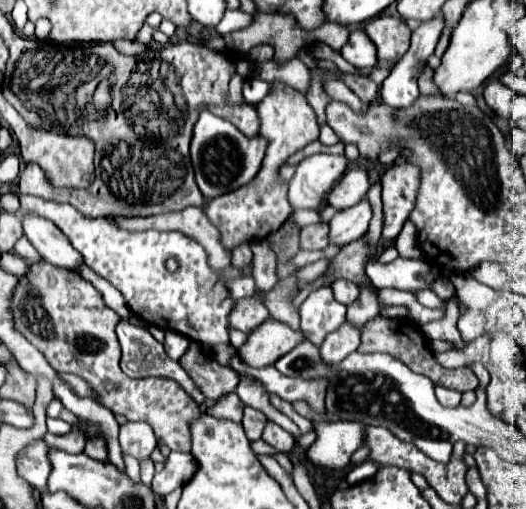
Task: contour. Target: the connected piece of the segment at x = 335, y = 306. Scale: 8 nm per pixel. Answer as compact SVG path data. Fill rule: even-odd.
M321 287L301 303L301 329L311 343L321 345L331 331L343 325L345 313L347 307L335 301L331 287Z

